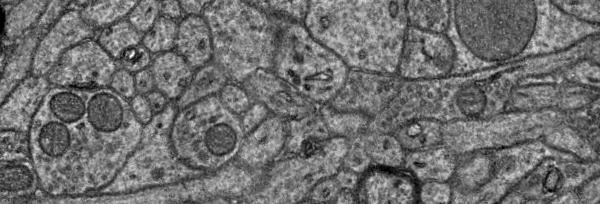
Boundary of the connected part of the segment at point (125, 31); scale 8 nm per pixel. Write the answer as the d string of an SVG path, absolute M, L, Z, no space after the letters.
M125 18L100 29L96 40L114 60L119 61L141 44L142 36Z

